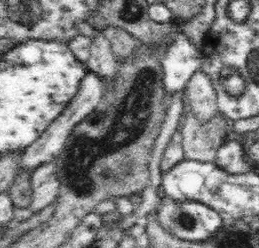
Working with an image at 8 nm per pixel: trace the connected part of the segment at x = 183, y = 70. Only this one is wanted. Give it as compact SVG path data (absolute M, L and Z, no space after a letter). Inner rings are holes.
M183 33L170 43L162 58L163 85L166 95L182 92L188 81L202 68L202 48L196 48L192 40Z

